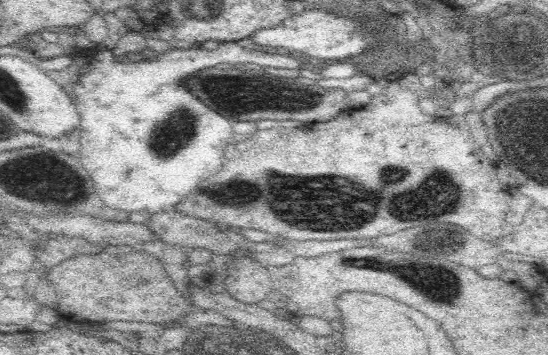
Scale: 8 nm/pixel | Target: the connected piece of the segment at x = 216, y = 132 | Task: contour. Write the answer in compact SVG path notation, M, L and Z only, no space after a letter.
M236 41L220 42L218 48L214 50L205 50L201 46L199 50L173 48L173 50L168 51L168 53L164 53L160 59L156 59L156 61L142 61L137 63L118 63L112 55L112 49L110 49L106 43L101 42L98 44L98 53L96 53L96 55L97 57L88 64L92 69L90 73L83 77L75 78L74 95L76 95L76 103L74 104L80 118L80 155L78 155L78 157L80 157L82 165L86 167L86 171L90 173L92 183L94 183L94 191L96 191L98 197L104 201L104 205L114 207L114 209L118 209L118 211L128 211L128 213L136 211L136 213L154 214L167 212L169 209L173 209L180 202L184 201L201 181L218 173L218 169L222 165L222 157L227 146L230 144L230 136L232 133L231 121L222 117L220 113L206 107L202 101L187 91L183 86L183 80L186 79L186 77L190 77L192 73L198 73L198 71L216 67L218 64L243 68L247 63L251 63L261 66L262 69L278 68L280 70L300 70L298 69L298 67L300 67L300 61L298 61L298 59L292 59L292 57L286 57L286 55L270 55L270 53L264 53L260 48L244 48L238 45Z

